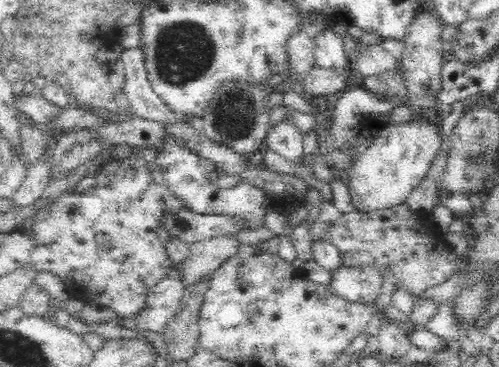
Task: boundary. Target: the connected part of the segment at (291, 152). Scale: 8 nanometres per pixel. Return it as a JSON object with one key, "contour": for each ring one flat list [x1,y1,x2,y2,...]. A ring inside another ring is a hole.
{"contour":[[282,120,278,125,269,129,264,146,278,153,280,157,288,159,292,165,298,165,304,157,302,136,303,133,295,124]]}

